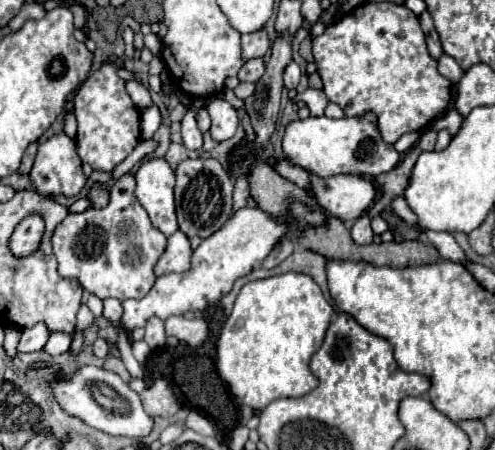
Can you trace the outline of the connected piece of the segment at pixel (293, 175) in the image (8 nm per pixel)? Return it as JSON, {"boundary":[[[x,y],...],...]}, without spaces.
{"boundary":[[[285,159],[279,161],[275,169],[277,169],[277,173],[279,173],[281,177],[285,177],[287,181],[299,185],[301,189],[311,191],[311,179],[309,179],[309,173],[305,173],[305,169],[295,167],[295,165],[289,165],[289,161],[285,161]]]}

